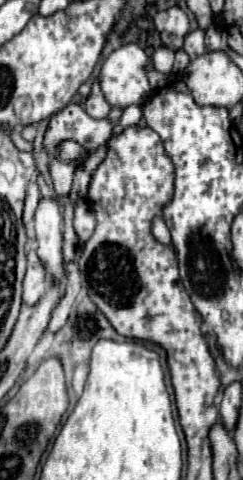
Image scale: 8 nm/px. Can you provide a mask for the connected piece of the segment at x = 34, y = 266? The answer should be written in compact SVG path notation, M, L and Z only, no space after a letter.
M32 247L28 253L28 271L24 277L24 297L22 297L24 303L34 305L42 297L44 289L48 287L46 277L48 277L46 267L42 265L42 259L36 255L36 249Z

